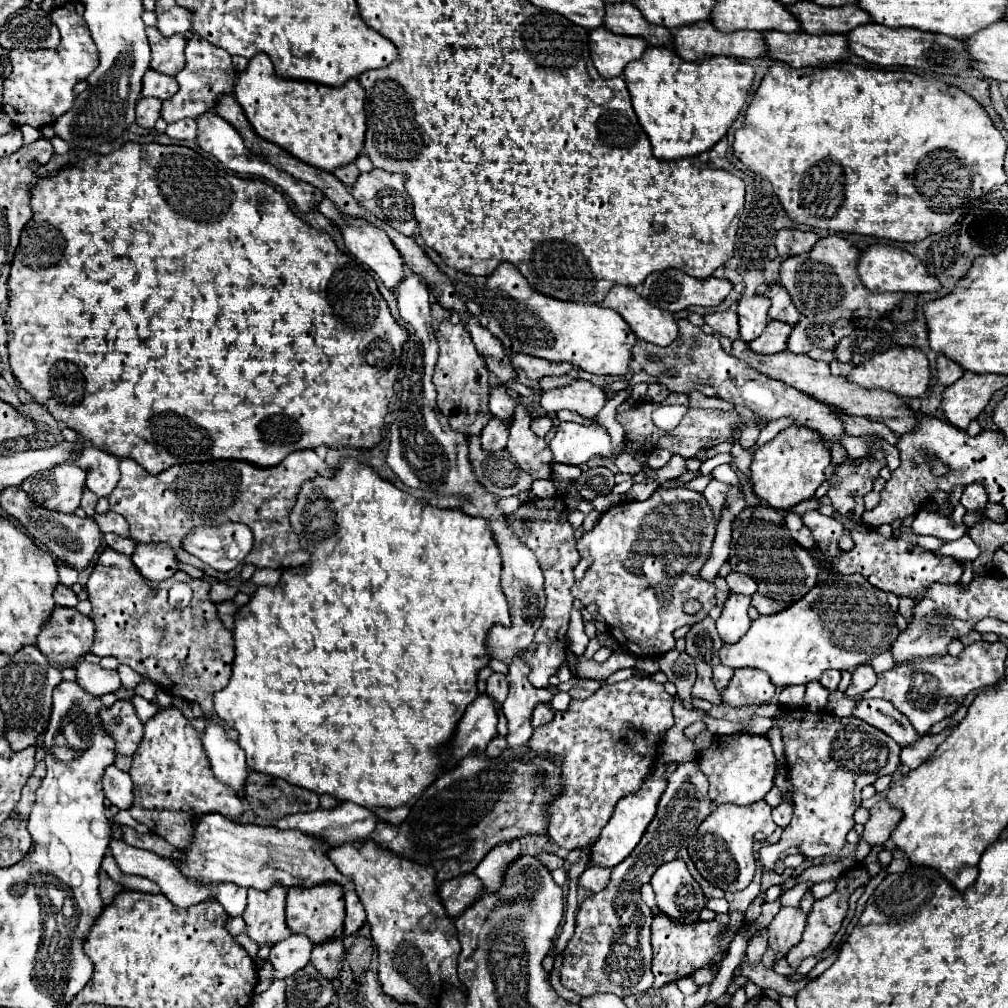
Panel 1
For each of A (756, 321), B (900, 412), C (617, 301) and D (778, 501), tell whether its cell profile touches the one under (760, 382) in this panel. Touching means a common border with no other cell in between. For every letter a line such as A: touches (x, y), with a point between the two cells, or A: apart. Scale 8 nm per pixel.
A: apart
B: touches (784, 382)
C: touches (662, 346)
D: touches (809, 428)

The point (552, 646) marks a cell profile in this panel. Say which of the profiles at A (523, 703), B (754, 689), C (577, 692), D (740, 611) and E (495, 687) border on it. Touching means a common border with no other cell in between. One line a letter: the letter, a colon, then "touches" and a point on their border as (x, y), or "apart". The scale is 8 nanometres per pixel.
A: touches (530, 672)
B: apart
C: apart
D: apart
E: apart

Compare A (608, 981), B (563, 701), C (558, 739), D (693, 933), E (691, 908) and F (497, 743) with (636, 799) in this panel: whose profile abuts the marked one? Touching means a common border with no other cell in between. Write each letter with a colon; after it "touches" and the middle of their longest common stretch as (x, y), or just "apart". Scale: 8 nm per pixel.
A: touches (647, 827)
B: apart
C: touches (623, 797)
D: apart
E: apart
F: apart

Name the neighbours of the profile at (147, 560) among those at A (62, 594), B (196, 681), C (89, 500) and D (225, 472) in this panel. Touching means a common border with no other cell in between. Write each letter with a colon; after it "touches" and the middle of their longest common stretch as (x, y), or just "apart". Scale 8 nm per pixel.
A: apart
B: touches (145, 577)
C: apart
D: touches (163, 542)

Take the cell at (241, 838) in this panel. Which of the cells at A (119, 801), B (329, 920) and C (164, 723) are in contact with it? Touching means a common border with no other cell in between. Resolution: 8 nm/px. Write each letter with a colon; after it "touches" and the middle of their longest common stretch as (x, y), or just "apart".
A: apart
B: touches (317, 885)
C: touches (202, 816)

